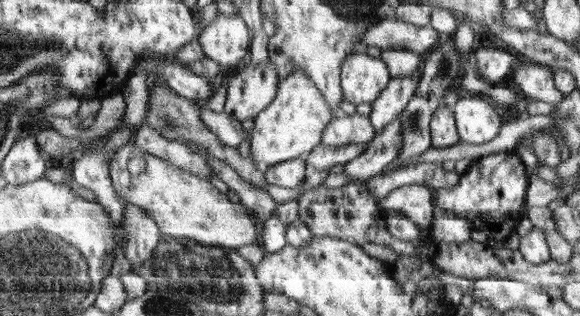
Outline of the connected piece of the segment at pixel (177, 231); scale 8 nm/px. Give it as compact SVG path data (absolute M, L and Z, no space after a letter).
M135 142L125 144L110 156L110 171L112 183L121 201L124 204L131 203L142 206L153 212L158 218L163 234L168 234L182 242L194 240L201 246L211 245L234 250L261 242L262 223L253 210L242 203L231 202L227 195L221 194L221 190L217 186L213 186L208 179L184 170L167 159L145 152Z

